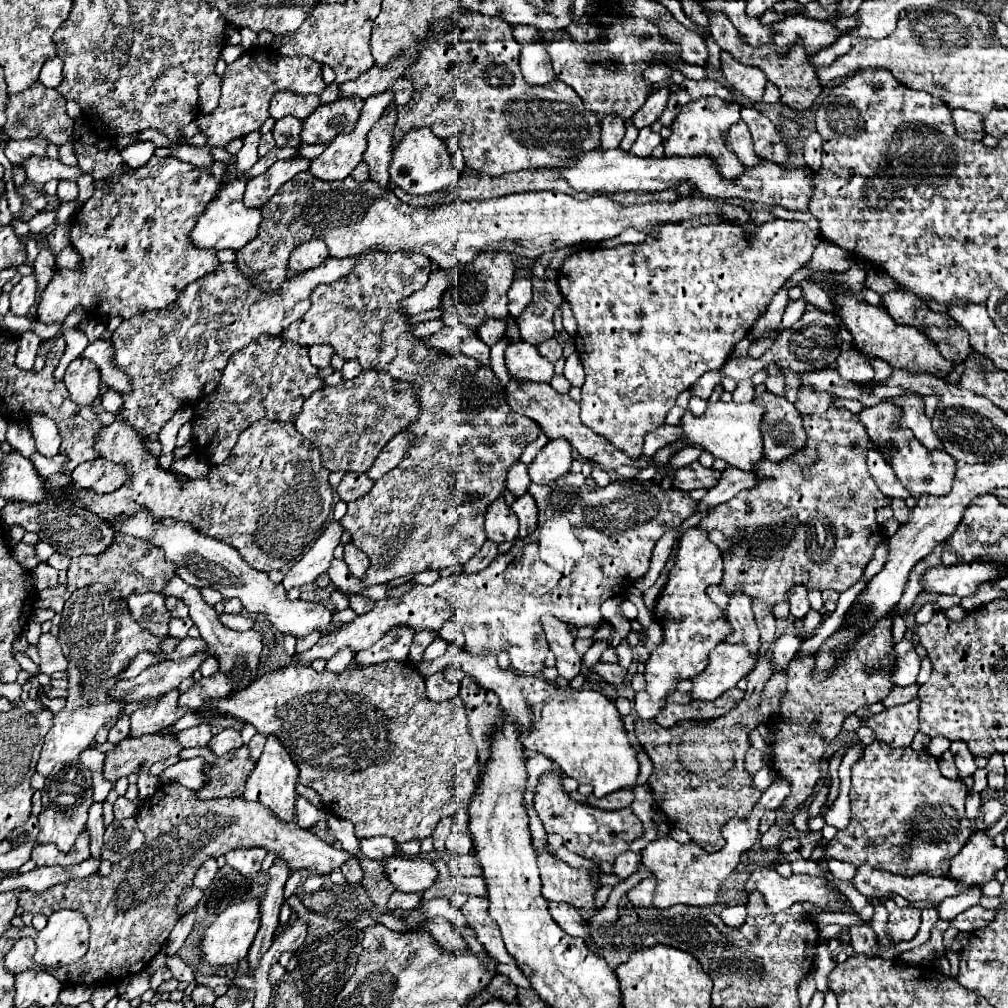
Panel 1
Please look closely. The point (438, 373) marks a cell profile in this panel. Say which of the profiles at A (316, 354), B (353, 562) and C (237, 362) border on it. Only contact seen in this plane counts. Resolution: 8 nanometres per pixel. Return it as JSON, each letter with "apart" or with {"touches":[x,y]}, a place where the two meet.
{"A":{"touches":[324,344]},"B":{"touches":[365,555]},"C":{"touches":[293,341]}}

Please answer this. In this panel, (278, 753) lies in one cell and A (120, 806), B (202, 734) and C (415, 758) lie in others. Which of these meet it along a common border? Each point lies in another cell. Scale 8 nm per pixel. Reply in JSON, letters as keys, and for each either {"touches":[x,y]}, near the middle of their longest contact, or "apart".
{"A":"apart","B":"apart","C":{"touches":[287,753]}}

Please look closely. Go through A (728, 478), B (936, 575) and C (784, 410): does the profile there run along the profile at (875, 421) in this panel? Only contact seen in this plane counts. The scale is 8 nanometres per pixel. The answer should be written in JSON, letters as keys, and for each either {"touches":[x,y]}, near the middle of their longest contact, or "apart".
{"A":"apart","B":"apart","C":"apart"}

